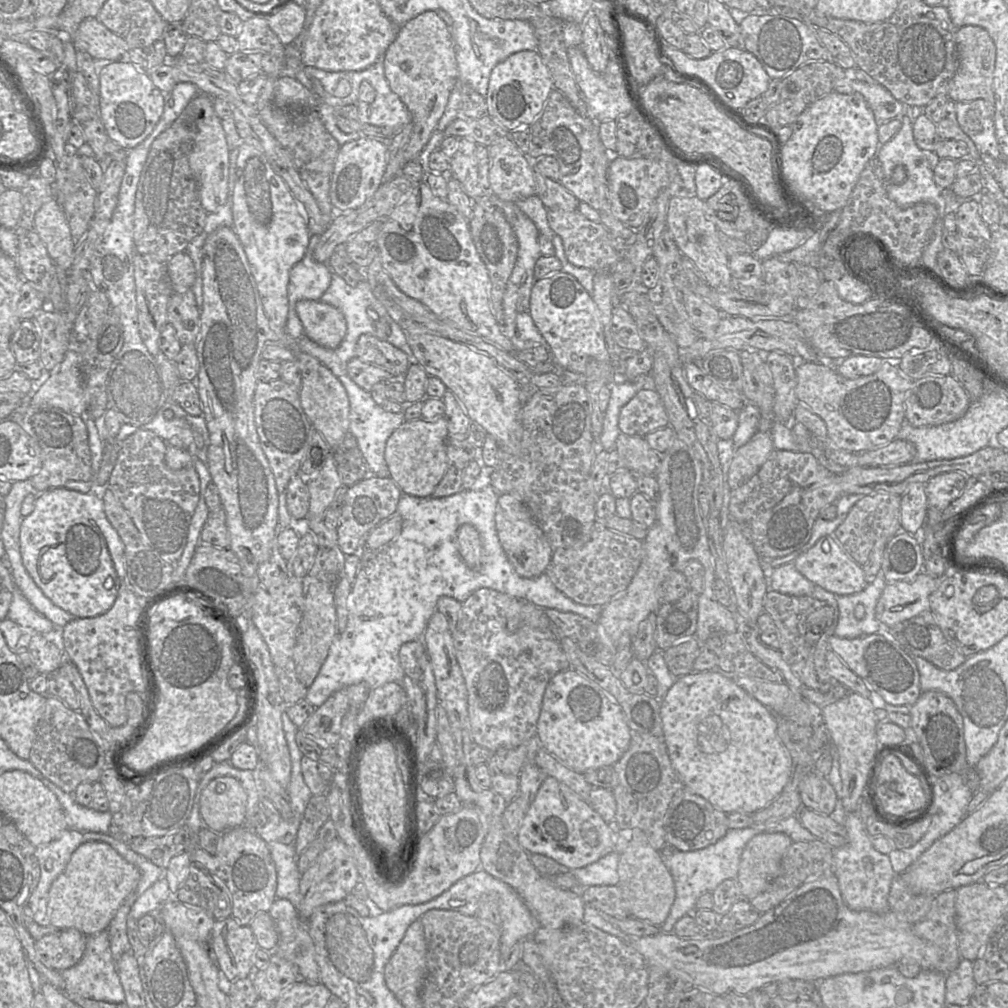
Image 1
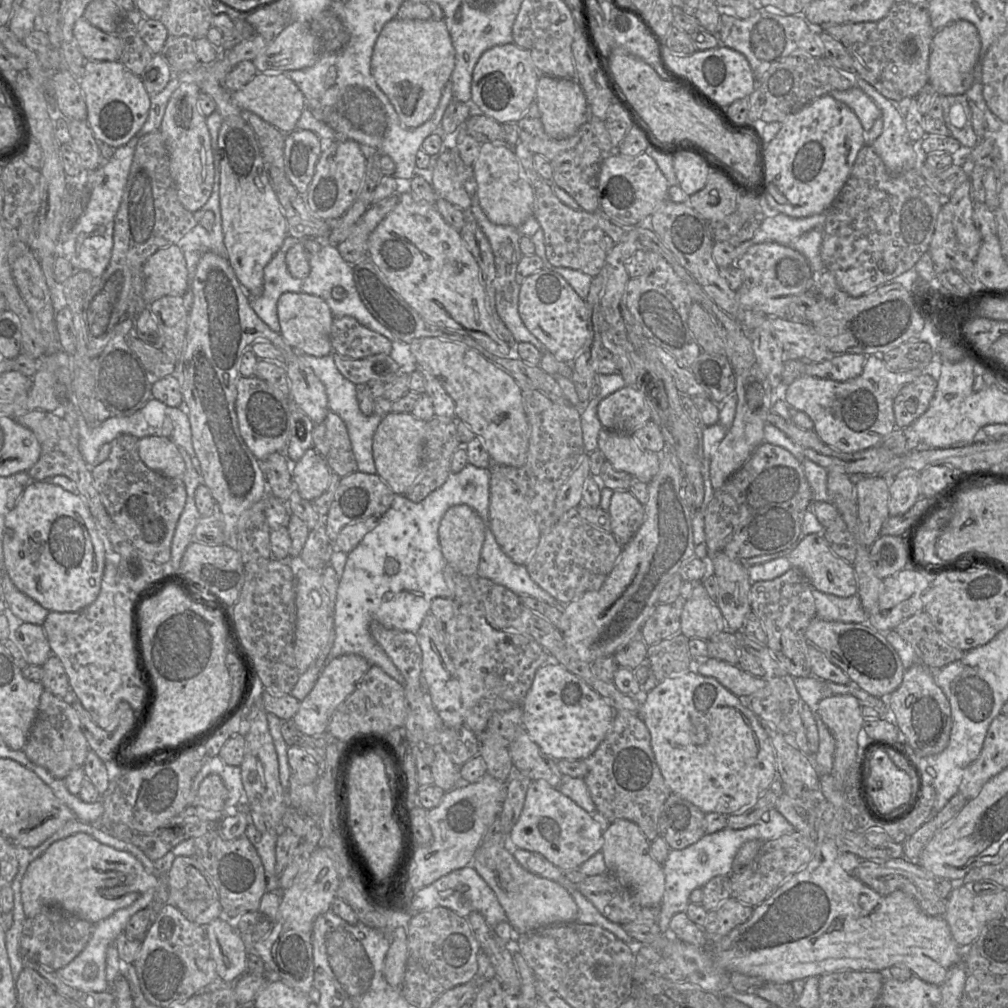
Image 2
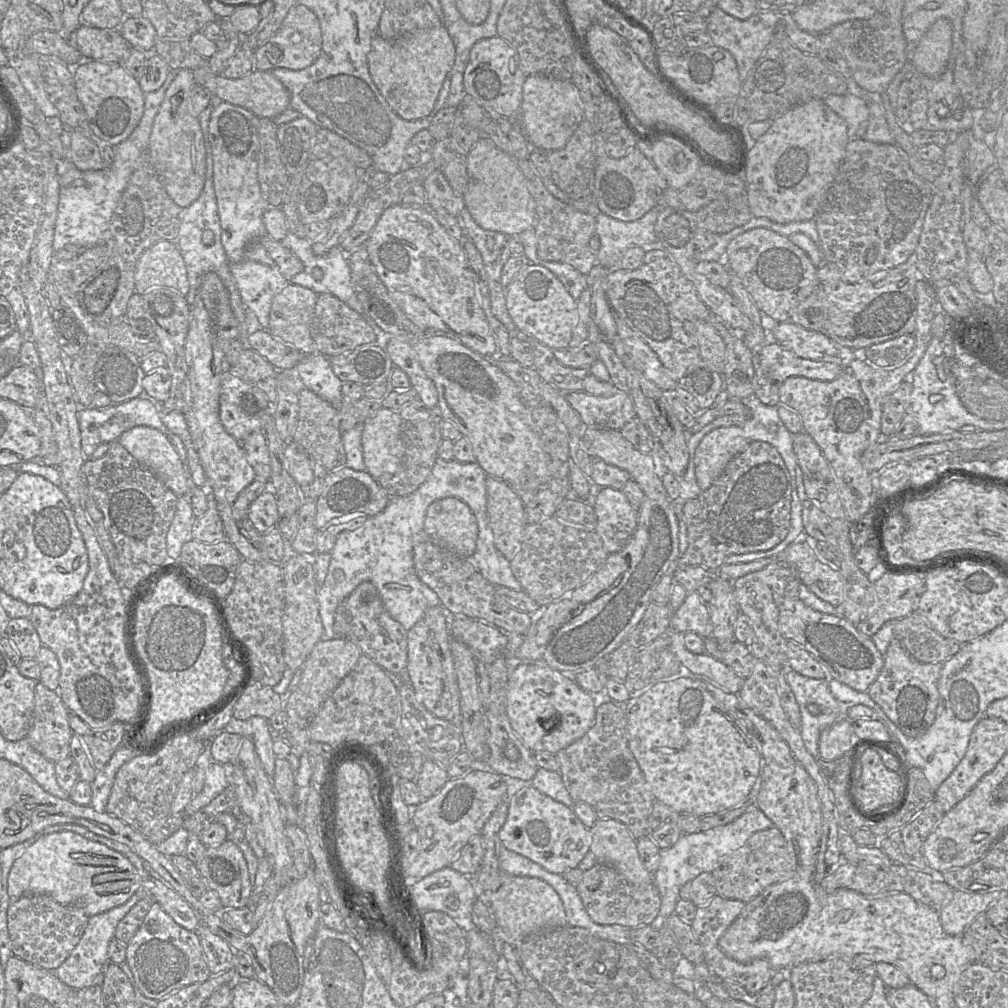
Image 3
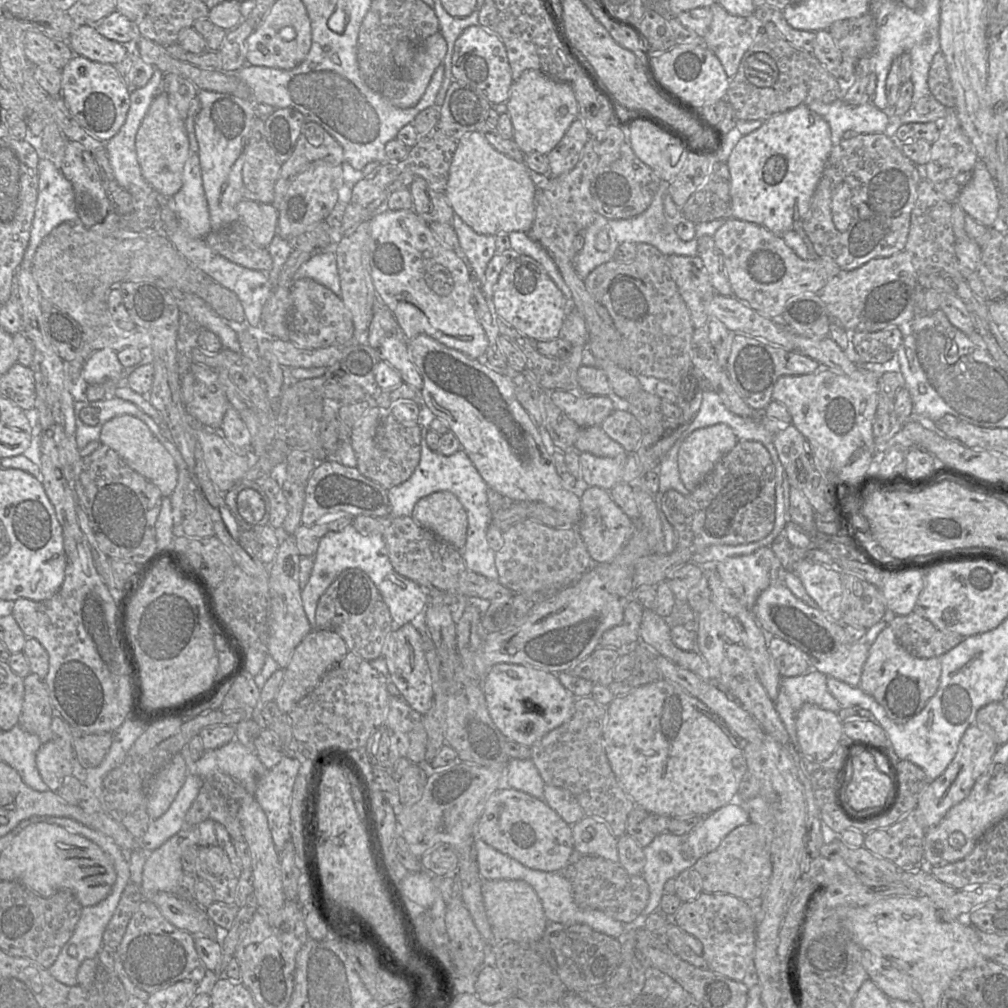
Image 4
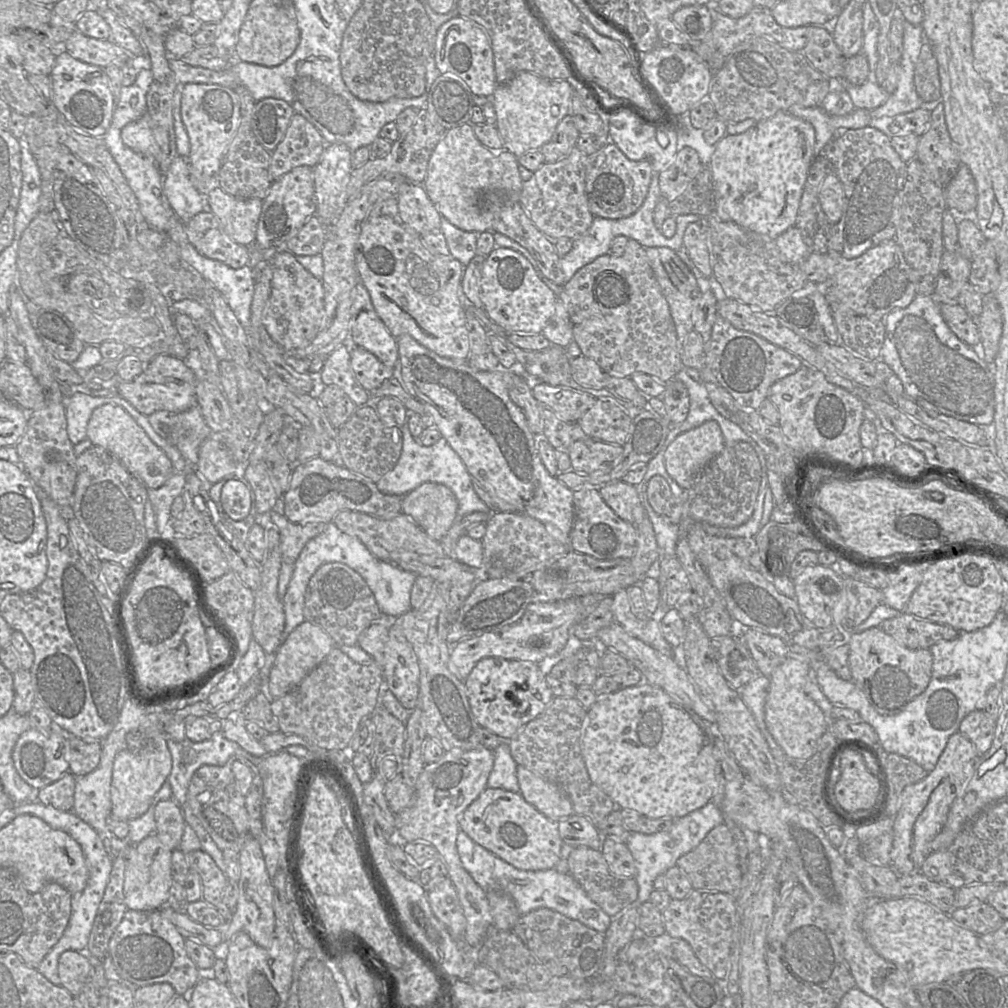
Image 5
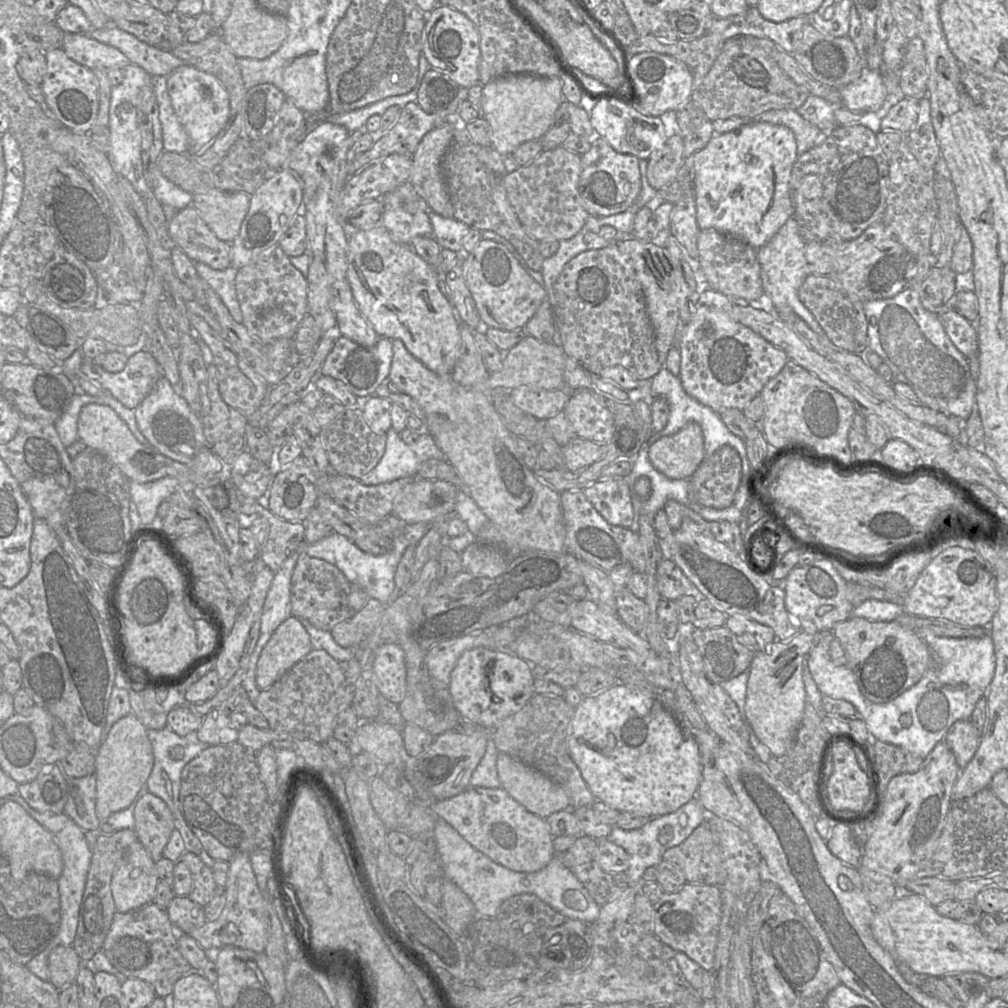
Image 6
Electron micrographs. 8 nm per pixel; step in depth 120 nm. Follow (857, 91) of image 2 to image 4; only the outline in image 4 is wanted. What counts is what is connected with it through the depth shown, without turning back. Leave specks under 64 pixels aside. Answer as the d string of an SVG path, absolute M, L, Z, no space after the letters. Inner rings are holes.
M842 99L828 104L813 101L808 104L808 108L827 121L833 145L839 144L848 130L859 134L884 133L890 119L884 110L871 103L850 105Z

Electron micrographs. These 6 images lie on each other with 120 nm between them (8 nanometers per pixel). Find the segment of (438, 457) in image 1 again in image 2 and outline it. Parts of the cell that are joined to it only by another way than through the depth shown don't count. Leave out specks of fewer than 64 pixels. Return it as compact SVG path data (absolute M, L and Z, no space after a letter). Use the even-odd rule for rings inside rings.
M387 413L373 436L373 458L376 474L393 490L395 494L405 495L421 472L423 446L426 435L426 421L417 419L411 413Z

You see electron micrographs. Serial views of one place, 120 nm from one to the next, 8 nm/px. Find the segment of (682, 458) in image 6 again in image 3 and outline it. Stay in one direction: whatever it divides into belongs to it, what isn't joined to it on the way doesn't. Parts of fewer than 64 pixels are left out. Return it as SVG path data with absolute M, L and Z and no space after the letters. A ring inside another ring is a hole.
M739 426L719 427L705 435L693 457L697 483L702 491L713 484L726 465L749 443Z

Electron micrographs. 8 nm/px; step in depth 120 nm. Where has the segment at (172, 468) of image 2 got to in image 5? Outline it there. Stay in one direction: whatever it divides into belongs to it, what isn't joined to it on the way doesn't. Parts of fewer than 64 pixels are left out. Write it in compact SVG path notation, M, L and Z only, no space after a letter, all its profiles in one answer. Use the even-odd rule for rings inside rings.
M107 404L96 408L88 422L87 439L94 446L102 447L112 453L148 489L161 487L171 476L171 460L161 448L152 442L132 416L121 407Z

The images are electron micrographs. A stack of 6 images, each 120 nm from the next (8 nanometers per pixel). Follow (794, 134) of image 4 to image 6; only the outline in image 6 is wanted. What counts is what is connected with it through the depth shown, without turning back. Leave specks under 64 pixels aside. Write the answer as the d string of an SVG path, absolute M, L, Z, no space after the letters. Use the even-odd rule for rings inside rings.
M753 122L730 132L714 135L706 147L694 154L694 195L696 204L696 218L700 230L710 228L715 229L739 238L756 249L766 245L776 235L786 221L794 215L791 172L797 158L797 144L794 133L790 128L783 125L776 125L768 122Z

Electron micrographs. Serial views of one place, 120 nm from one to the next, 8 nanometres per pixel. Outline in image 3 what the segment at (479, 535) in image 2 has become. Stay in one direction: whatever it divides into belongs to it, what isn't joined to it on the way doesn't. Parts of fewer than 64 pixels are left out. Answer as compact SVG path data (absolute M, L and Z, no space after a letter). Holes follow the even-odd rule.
M447 497L434 501L428 507L424 533L441 547L466 559L475 551L478 525L465 502Z

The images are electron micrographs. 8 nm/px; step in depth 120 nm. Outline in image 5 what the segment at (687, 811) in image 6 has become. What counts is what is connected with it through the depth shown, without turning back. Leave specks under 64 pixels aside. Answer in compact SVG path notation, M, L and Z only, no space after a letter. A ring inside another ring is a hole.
M709 802L683 817L673 819L672 827L666 832L642 834L631 832L625 844L630 850L636 866L635 880L639 887L637 900L633 903L638 907L649 900L650 894L655 890L654 881L659 875L676 866L677 860L684 854L695 849L706 835L716 826L725 822L725 815L714 802Z

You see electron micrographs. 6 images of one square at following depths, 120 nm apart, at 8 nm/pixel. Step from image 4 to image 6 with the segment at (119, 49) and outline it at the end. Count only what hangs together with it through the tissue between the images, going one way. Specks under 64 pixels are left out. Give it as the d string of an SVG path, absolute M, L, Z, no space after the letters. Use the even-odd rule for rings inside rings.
M64 33L62 49L70 59L91 70L124 69L131 64L117 48L85 34Z

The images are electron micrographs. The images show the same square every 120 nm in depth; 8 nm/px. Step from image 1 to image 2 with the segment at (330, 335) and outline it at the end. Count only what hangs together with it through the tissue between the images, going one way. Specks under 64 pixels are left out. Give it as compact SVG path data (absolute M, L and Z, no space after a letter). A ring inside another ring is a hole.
M303 291L285 292L277 301L277 317L279 333L296 351L315 357L327 356L333 352L330 331L335 316L321 297Z

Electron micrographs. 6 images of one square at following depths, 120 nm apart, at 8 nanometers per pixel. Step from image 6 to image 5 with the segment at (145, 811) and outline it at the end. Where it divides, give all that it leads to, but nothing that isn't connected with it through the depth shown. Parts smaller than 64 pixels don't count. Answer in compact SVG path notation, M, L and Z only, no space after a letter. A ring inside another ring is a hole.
M164 800L155 804L155 834L171 851L178 848L186 822L182 809L172 800Z

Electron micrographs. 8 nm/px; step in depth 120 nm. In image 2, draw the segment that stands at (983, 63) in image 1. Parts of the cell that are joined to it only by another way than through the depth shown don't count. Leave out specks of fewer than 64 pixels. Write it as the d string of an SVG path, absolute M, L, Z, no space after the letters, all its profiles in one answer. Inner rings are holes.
M957 20L941 29L937 29L931 44L928 63L928 81L939 95L958 95L965 93L976 82L980 81L980 64L983 48L977 28L966 20Z

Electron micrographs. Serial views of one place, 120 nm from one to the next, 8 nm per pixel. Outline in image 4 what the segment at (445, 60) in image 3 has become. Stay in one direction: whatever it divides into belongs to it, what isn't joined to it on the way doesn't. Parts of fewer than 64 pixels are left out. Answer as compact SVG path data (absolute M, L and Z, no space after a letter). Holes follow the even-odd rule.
M440 32L415 44L405 92L402 96L390 99L390 103L400 109L415 107L427 90L434 72L443 63L446 53L447 42Z

